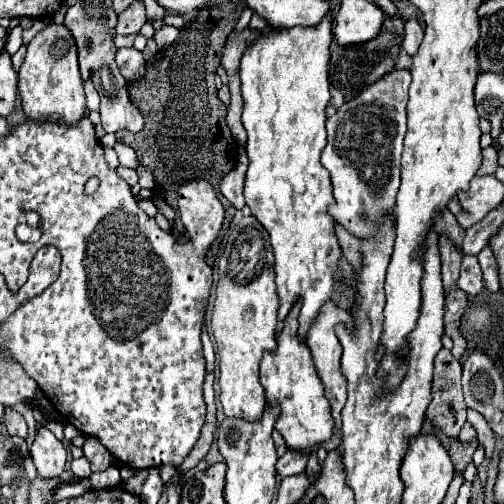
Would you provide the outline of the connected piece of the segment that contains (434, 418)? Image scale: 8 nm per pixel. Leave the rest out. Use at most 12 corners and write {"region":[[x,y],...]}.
{"region":[[449,349],[435,357],[427,417],[449,437],[467,419],[461,363]]}

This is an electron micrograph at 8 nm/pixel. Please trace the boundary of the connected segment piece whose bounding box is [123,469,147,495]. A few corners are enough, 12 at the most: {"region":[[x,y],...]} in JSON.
{"region":[[139,471],[131,479],[123,481],[123,489],[133,495],[141,493],[141,485],[147,471]]}

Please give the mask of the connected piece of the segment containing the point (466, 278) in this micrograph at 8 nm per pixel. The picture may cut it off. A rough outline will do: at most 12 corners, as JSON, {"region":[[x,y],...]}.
{"region":[[463,257],[457,287],[469,297],[483,289],[477,257]]}

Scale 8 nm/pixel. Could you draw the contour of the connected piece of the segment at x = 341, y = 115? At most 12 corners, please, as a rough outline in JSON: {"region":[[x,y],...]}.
{"region":[[410,71],[327,119],[331,217],[373,237],[395,207]]}

